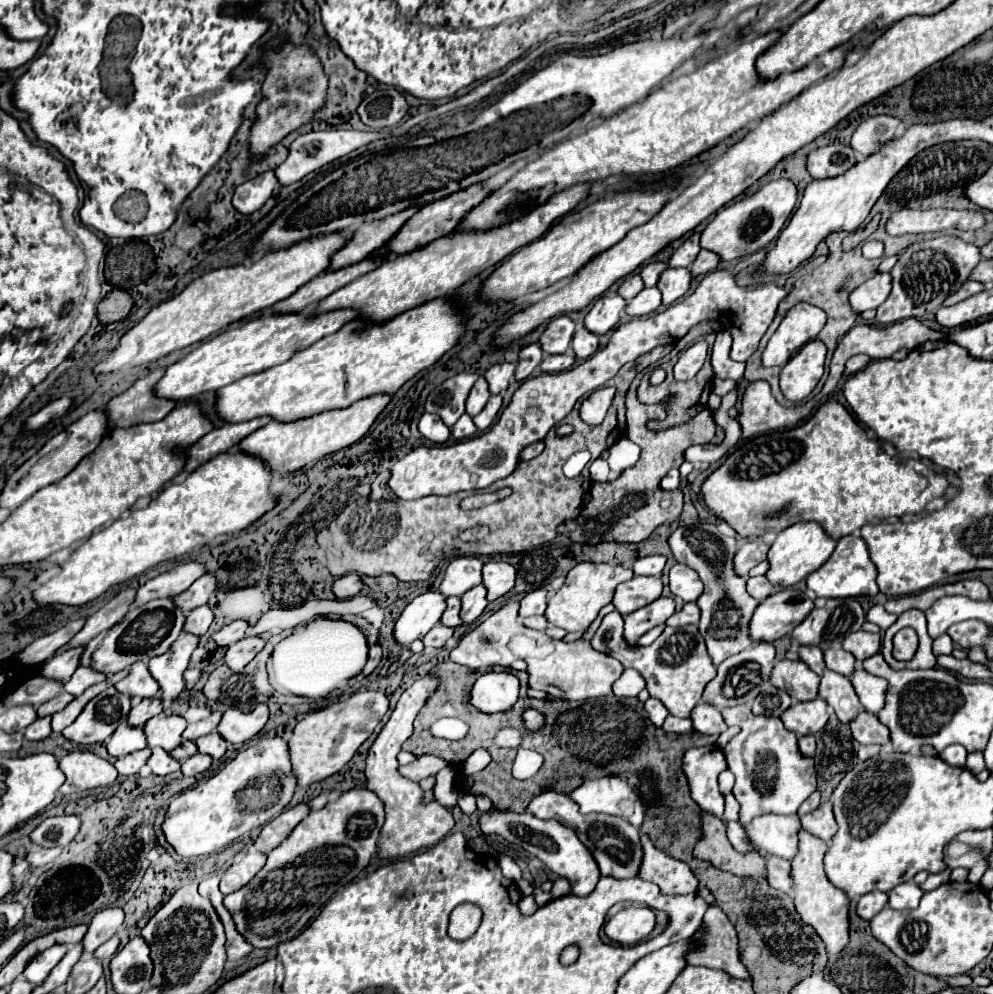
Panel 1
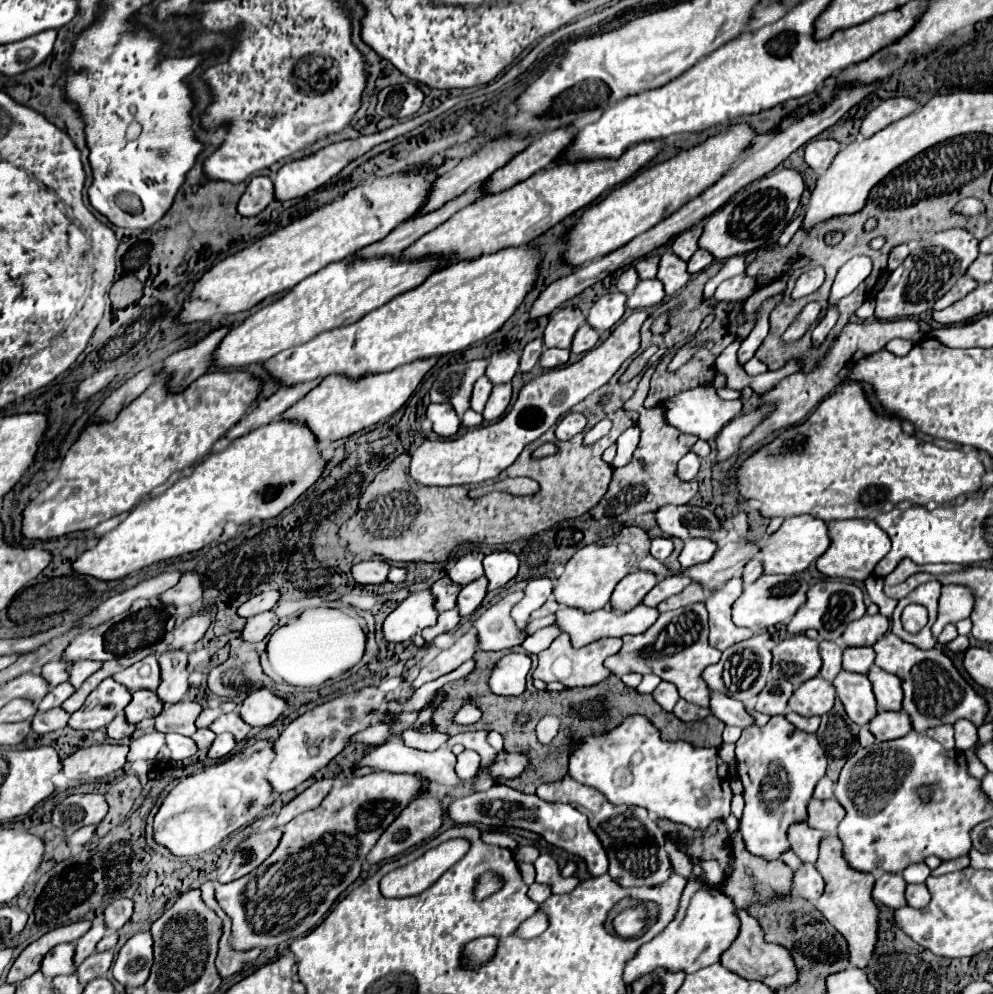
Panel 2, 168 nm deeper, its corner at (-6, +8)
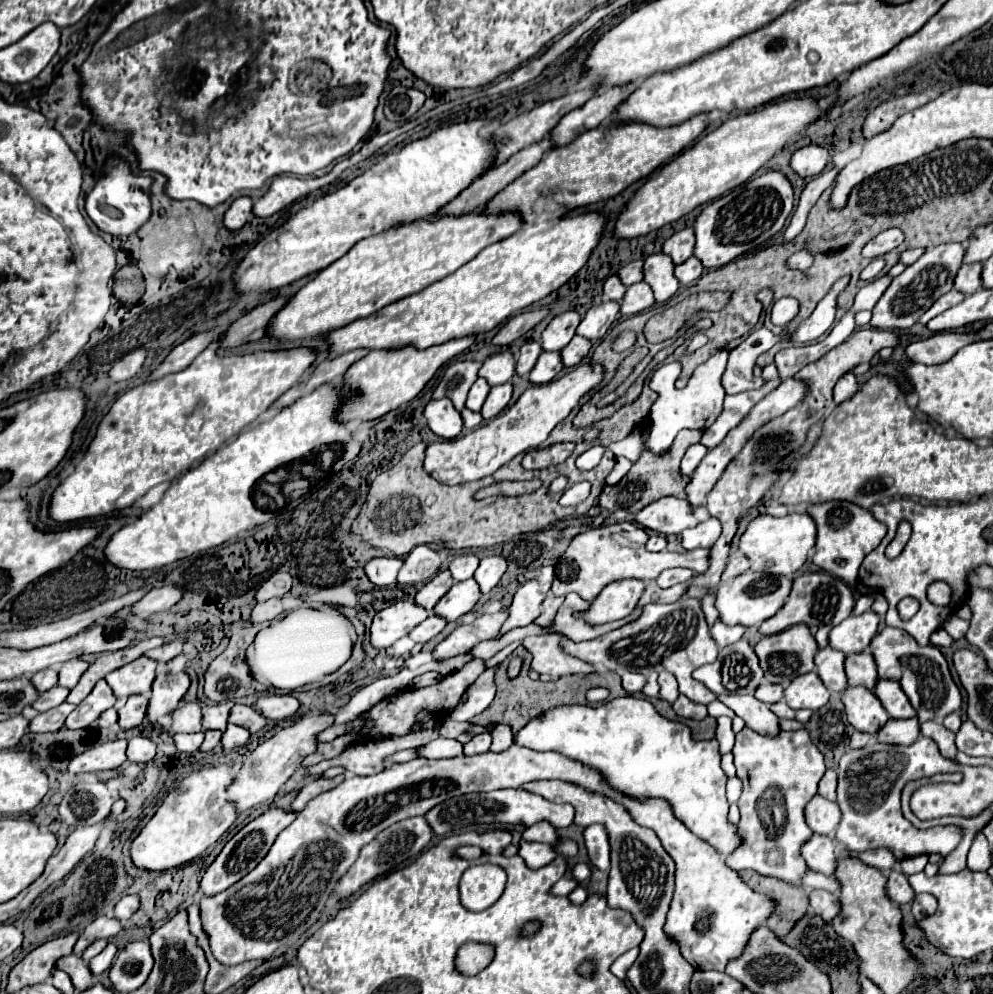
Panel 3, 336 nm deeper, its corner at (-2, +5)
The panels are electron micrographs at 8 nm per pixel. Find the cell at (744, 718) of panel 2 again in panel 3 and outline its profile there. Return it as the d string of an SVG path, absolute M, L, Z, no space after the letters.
M718 695L716 699L744 719L746 727L752 727L760 735L776 735L780 731L778 717L764 707L764 703L754 699L754 695Z

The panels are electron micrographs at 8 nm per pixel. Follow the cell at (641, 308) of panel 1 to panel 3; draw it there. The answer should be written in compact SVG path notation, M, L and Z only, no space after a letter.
M640 281L640 283L634 283L628 287L624 299L622 299L622 307L620 307L620 313L622 315L636 315L644 309L650 309L654 305L654 295L652 295L652 289L648 283Z

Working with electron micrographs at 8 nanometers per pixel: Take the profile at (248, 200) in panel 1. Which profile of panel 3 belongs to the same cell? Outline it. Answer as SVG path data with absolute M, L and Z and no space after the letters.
M238 197L238 199L234 199L234 203L230 205L230 209L224 215L224 225L228 229L232 229L232 231L244 227L248 223L248 219L252 217L252 207L254 207L252 197Z

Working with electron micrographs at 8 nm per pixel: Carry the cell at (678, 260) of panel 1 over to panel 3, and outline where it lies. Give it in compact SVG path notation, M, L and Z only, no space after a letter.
M686 227L686 229L674 233L674 235L664 243L664 249L662 249L662 251L664 251L666 255L670 255L676 265L680 265L680 263L684 263L688 257L692 257L692 253L694 253L694 243L696 243L696 239L694 239L694 229Z

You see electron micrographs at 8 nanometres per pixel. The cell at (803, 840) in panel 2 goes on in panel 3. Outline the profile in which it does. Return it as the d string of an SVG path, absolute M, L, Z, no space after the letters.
M814 833L812 839L804 843L804 849L800 853L812 871L820 871L824 875L834 873L836 855L834 855L834 841L830 837Z

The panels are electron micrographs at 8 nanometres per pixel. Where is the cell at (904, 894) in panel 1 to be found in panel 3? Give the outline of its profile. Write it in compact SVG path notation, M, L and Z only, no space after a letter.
M918 893L912 901L912 915L914 919L924 919L936 911L936 899L928 893Z

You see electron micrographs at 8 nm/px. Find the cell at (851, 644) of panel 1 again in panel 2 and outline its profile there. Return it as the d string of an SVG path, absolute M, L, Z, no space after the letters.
M866 614L848 624L848 628L842 632L840 642L844 646L872 646L876 640L880 640L880 636L886 634L888 628L890 628L890 622L886 616Z

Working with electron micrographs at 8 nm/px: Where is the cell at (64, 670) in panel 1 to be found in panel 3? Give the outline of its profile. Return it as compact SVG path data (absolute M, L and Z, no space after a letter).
M54 667L44 669L44 671L38 671L38 673L32 677L32 685L34 685L40 693L48 691L48 689L54 687L56 683L58 683L58 671L56 671Z

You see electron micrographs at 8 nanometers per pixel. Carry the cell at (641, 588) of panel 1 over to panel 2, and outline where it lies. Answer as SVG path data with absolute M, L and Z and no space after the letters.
M632 572L628 574L624 580L620 580L612 592L610 598L610 606L614 612L624 614L628 610L632 610L636 604L640 604L644 600L644 596L654 588L656 584L656 576L652 576L652 572Z

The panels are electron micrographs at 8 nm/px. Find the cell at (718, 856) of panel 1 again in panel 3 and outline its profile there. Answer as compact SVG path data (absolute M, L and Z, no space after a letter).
M740 871L740 879L744 879L744 883L752 887L752 891L760 891L776 903L776 911L772 911L766 925L778 937L784 937L794 927L794 923L806 913L808 897L802 887L784 883L782 879L772 879L768 875L764 877L756 871Z

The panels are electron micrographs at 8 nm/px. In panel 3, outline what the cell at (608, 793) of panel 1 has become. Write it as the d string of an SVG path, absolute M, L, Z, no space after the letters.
M620 697L600 707L556 707L532 719L520 729L514 741L536 751L556 751L572 761L580 761L600 771L602 779L614 791L632 799L666 799L674 815L722 855L728 855L740 845L736 827L726 817L726 775L720 769L716 739L692 741L686 725L664 719L646 699Z

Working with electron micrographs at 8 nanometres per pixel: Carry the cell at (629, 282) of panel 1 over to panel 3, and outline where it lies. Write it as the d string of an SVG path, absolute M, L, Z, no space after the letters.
M612 275L606 279L604 283L604 297L602 299L612 299L612 301L620 301L626 293L626 287L624 283L620 283L620 277L618 275Z

